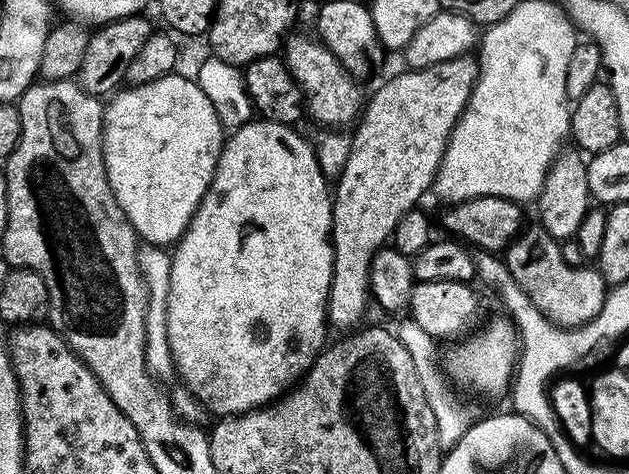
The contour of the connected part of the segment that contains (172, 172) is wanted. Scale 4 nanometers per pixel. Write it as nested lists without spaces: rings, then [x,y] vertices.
[[[180,74],[158,77],[158,81],[137,87],[125,86],[107,100],[104,109],[104,164],[108,184],[137,236],[148,245],[172,245],[182,238],[212,183],[226,138],[226,128],[218,113],[214,113],[214,105],[210,105],[206,93],[202,93],[195,78],[187,79]]]

